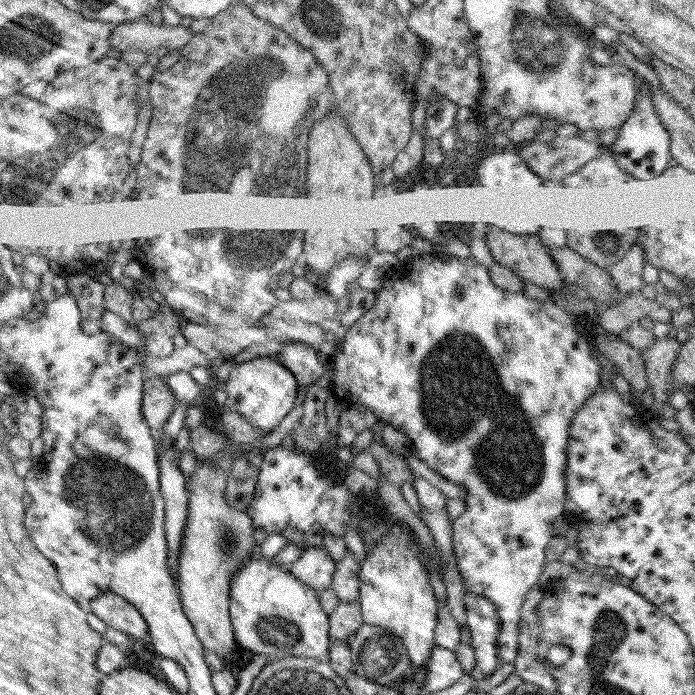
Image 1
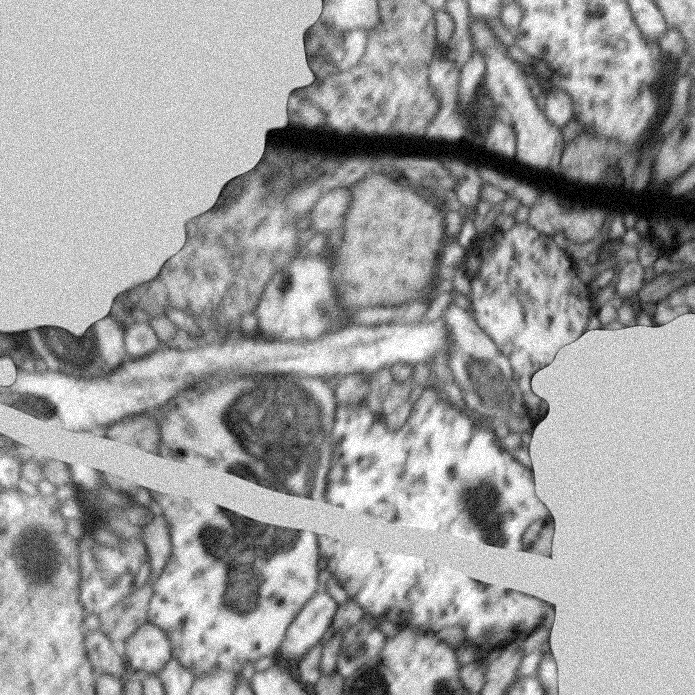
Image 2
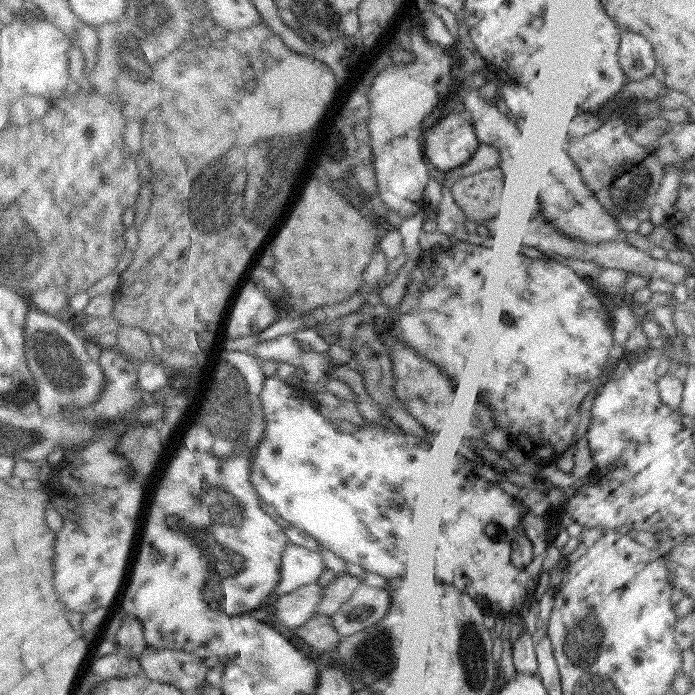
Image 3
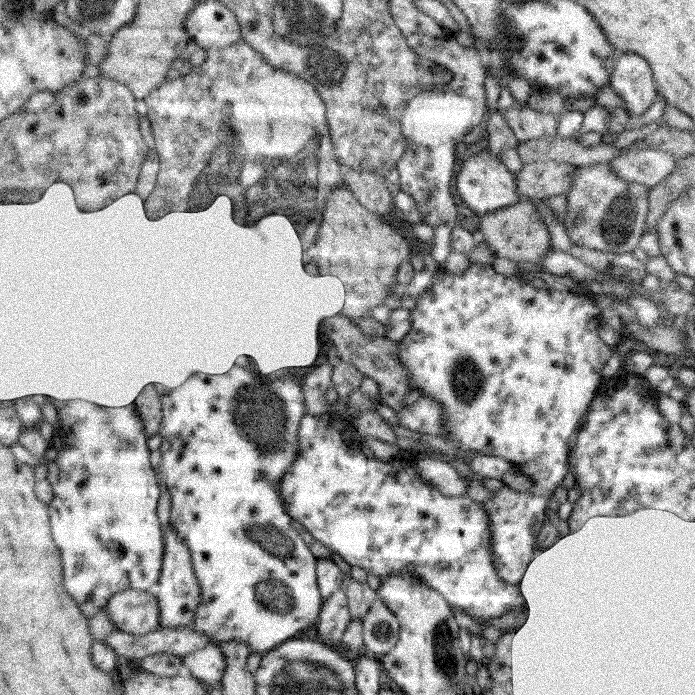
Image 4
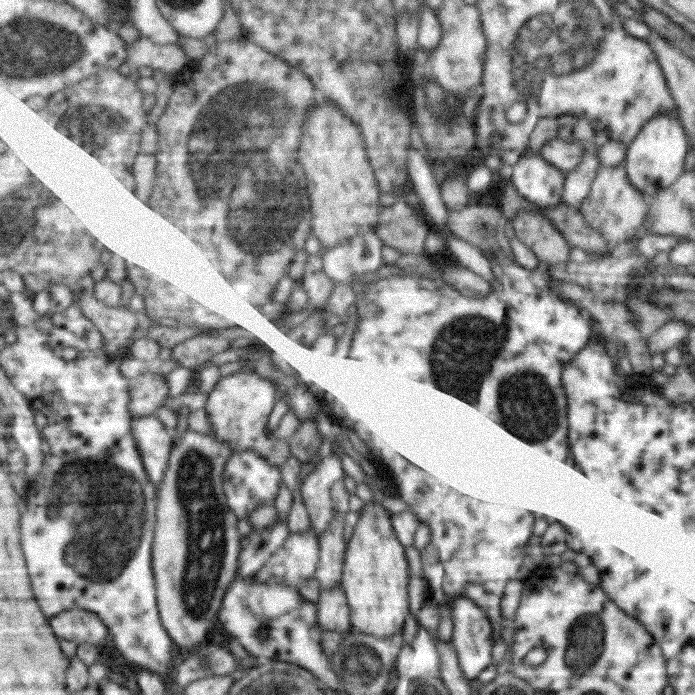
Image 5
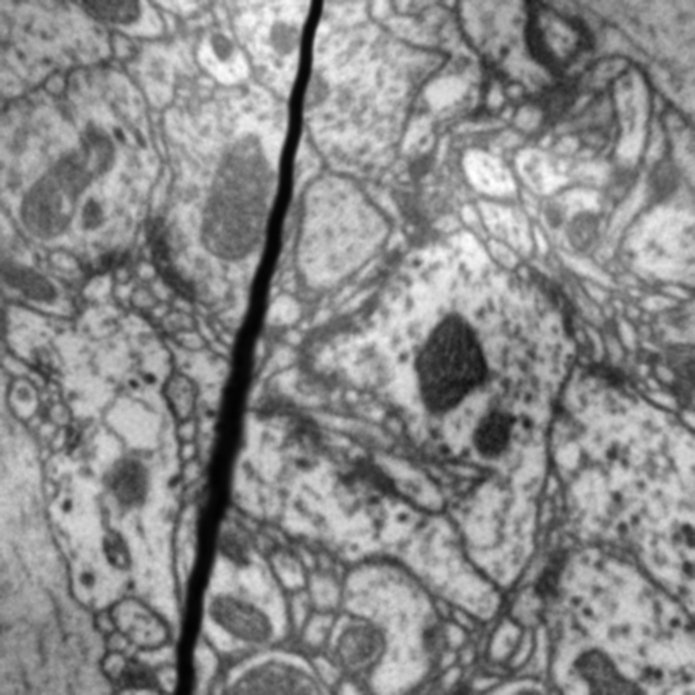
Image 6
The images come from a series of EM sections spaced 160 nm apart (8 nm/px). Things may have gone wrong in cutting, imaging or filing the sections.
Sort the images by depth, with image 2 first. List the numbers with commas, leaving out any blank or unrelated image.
2, 3, 4, 6, 1, 5

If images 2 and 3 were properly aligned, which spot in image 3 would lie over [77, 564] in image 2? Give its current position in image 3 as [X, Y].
[67, 559]

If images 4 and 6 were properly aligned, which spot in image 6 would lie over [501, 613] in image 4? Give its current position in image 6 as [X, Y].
[499, 614]

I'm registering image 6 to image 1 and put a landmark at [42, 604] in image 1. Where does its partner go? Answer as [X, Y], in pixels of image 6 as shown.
[46, 608]

